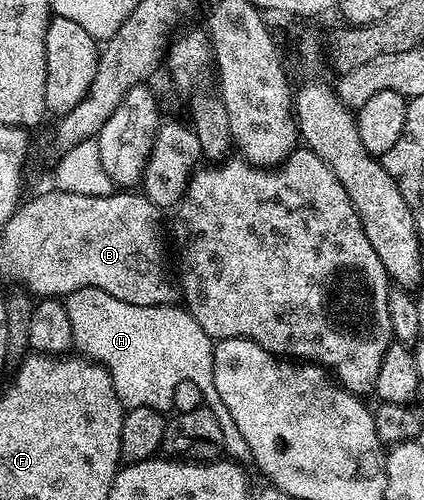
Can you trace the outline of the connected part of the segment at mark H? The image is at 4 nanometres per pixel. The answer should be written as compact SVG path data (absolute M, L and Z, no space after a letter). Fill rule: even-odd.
M81 288L66 295L69 322L73 324L75 337L74 349L84 358L98 362L108 372L117 388L117 396L127 409L153 408L160 409L159 386L179 386L182 382L192 382L195 386L213 387L213 352L215 342L193 320L191 313L179 304L166 306L138 306L125 304L117 296L109 296L101 288Z

